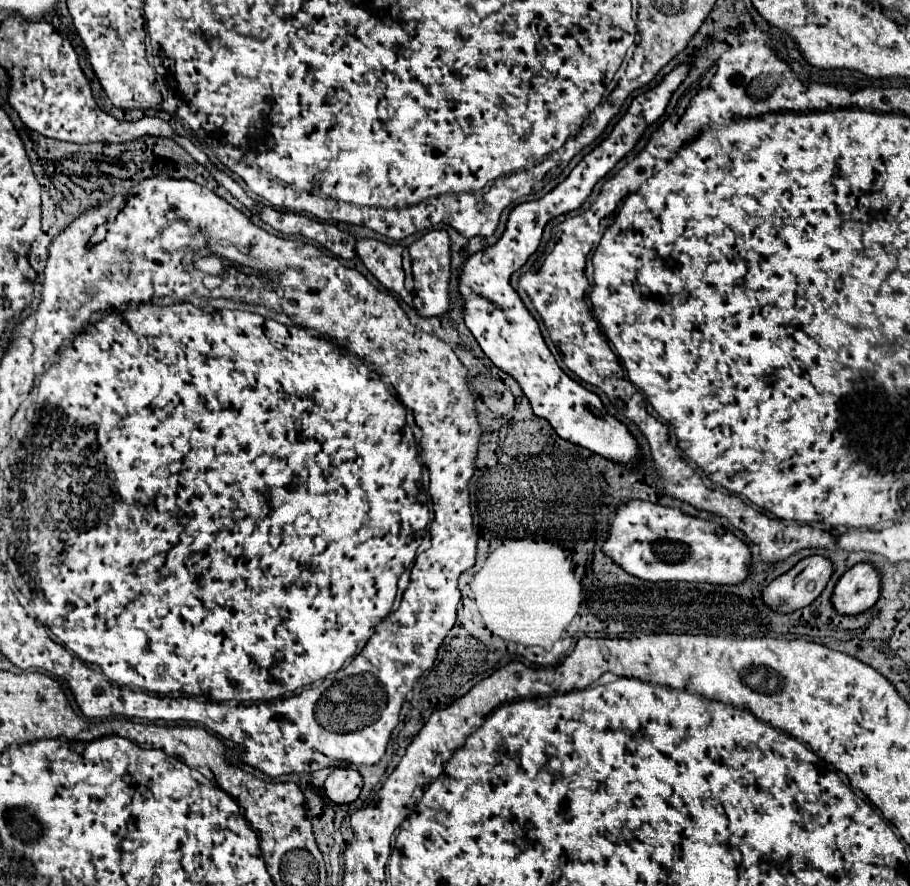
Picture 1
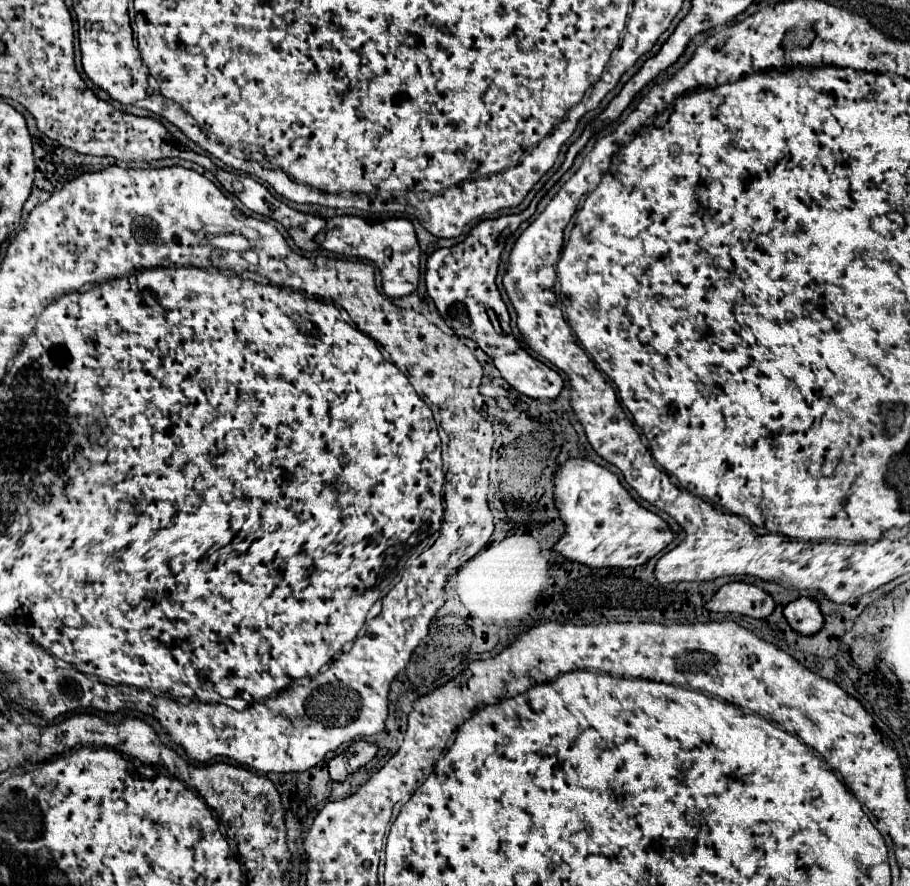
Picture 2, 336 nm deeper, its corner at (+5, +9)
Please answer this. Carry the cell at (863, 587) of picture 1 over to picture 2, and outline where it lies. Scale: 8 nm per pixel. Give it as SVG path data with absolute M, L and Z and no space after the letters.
M806 597L788 603L784 607L782 615L788 621L788 625L792 627L792 631L796 631L798 635L814 635L820 631L822 623L824 623L818 603L814 603L812 599L806 599Z

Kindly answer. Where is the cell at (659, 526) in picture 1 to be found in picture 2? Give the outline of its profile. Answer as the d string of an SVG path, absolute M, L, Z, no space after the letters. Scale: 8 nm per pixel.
M578 457L564 461L558 467L554 481L554 505L558 505L566 529L552 549L568 561L594 569L636 567L652 559L674 539L666 521L640 507L620 485L618 477L594 461Z

